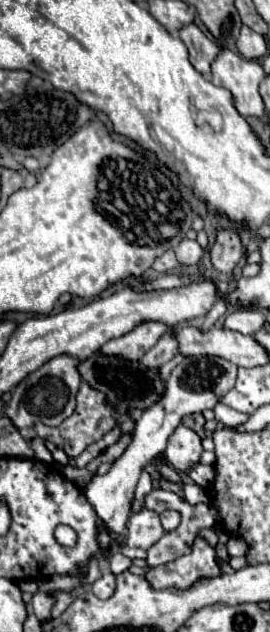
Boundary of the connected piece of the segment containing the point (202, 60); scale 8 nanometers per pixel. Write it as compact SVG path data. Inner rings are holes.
M188 24L186 28L182 28L178 32L180 40L186 44L188 52L190 52L190 62L192 66L204 76L210 80L210 64L214 62L214 58L218 56L220 48L208 40L204 36L204 32L196 26L196 24Z

